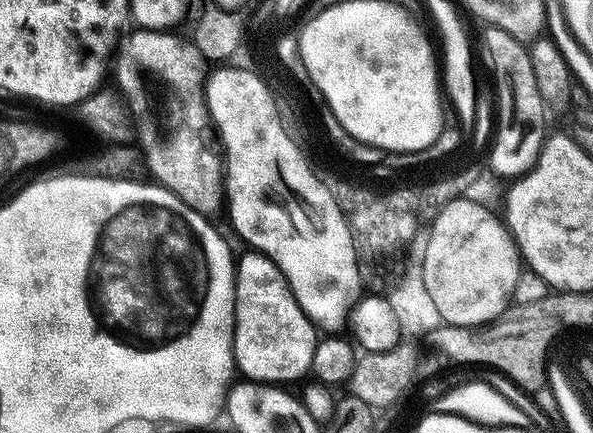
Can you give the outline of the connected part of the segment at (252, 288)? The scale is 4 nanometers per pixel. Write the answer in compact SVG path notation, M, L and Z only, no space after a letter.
M248 251L244 258L235 262L236 267L236 326L232 340L232 354L236 356L236 368L252 383L288 383L299 377L308 377L314 347L318 340L317 326L302 311L294 295L288 289L282 271L263 253Z

